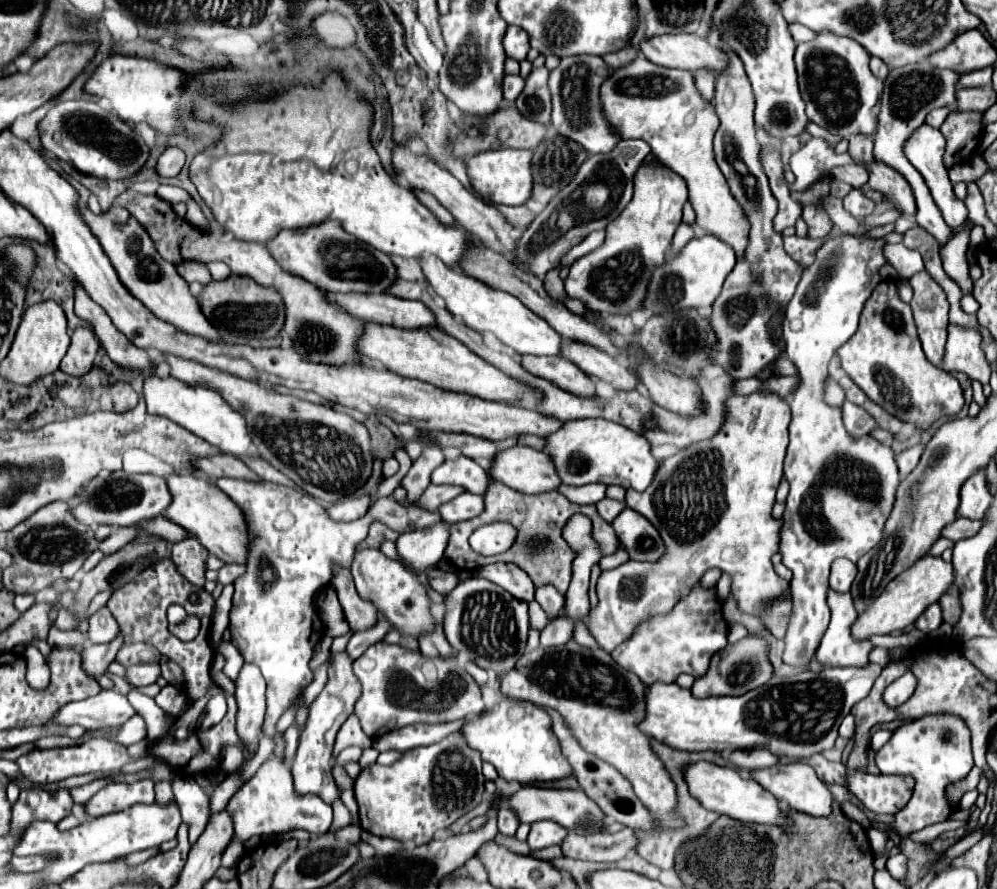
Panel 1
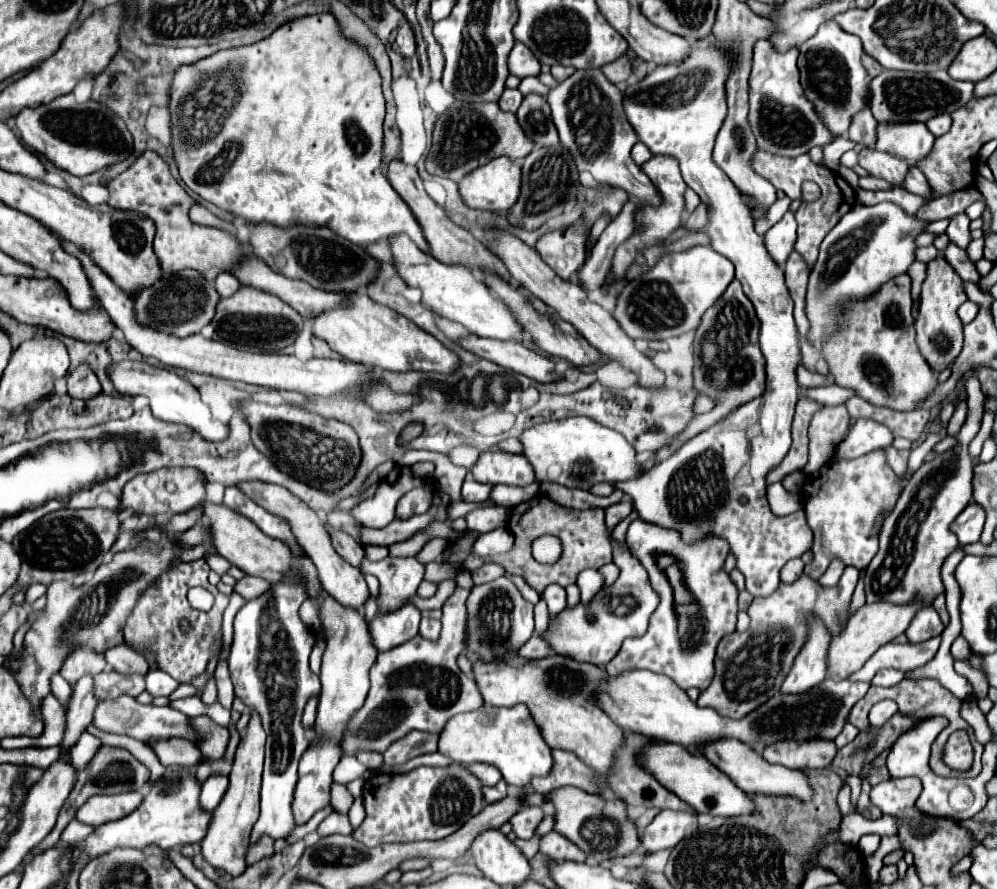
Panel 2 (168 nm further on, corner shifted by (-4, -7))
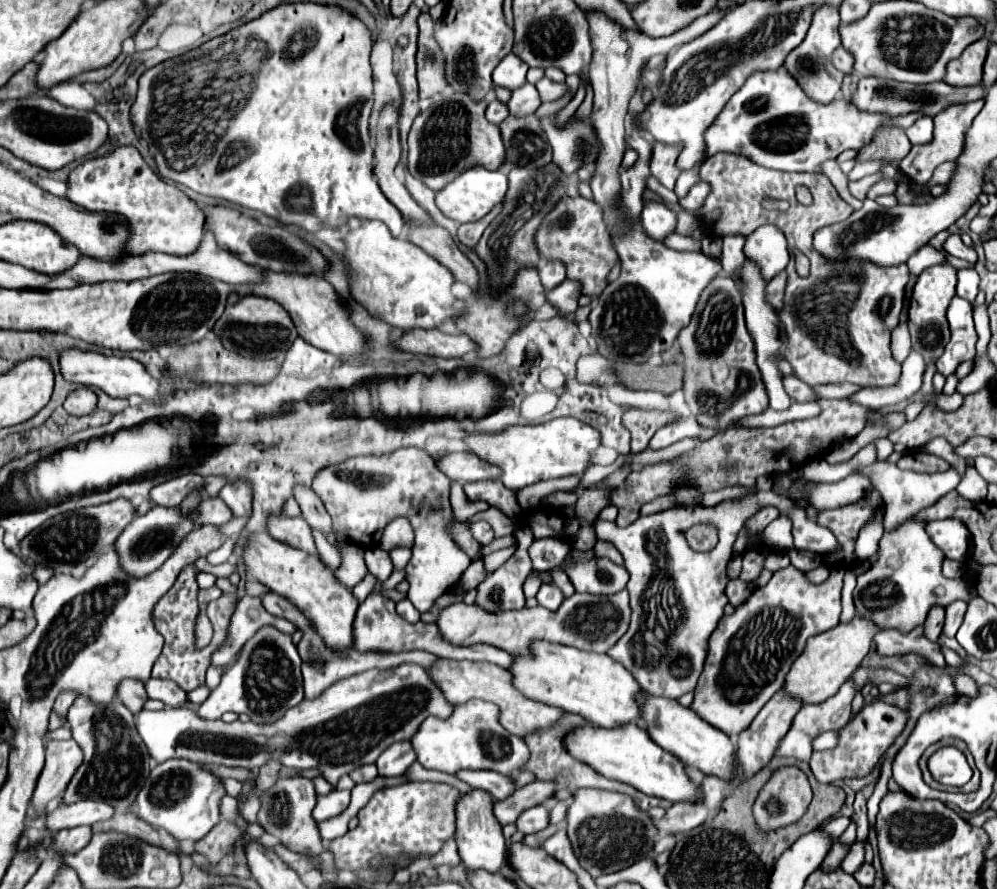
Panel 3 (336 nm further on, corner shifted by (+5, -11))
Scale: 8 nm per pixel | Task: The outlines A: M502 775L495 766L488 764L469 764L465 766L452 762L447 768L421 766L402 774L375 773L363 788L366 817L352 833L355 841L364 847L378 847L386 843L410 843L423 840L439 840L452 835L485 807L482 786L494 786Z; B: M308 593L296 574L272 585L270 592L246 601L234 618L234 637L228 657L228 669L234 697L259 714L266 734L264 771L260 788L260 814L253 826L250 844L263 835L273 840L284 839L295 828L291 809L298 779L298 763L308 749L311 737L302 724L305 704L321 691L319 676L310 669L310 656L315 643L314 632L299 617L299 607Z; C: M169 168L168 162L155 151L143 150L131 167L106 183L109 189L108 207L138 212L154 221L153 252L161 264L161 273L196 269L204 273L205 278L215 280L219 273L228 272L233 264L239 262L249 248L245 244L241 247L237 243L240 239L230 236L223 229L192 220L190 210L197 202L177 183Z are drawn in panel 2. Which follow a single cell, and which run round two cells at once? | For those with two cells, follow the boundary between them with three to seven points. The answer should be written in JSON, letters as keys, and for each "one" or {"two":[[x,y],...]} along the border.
{"A":{"two":[[467,766],[466,769],[482,785]]},"B":"one","C":"one"}

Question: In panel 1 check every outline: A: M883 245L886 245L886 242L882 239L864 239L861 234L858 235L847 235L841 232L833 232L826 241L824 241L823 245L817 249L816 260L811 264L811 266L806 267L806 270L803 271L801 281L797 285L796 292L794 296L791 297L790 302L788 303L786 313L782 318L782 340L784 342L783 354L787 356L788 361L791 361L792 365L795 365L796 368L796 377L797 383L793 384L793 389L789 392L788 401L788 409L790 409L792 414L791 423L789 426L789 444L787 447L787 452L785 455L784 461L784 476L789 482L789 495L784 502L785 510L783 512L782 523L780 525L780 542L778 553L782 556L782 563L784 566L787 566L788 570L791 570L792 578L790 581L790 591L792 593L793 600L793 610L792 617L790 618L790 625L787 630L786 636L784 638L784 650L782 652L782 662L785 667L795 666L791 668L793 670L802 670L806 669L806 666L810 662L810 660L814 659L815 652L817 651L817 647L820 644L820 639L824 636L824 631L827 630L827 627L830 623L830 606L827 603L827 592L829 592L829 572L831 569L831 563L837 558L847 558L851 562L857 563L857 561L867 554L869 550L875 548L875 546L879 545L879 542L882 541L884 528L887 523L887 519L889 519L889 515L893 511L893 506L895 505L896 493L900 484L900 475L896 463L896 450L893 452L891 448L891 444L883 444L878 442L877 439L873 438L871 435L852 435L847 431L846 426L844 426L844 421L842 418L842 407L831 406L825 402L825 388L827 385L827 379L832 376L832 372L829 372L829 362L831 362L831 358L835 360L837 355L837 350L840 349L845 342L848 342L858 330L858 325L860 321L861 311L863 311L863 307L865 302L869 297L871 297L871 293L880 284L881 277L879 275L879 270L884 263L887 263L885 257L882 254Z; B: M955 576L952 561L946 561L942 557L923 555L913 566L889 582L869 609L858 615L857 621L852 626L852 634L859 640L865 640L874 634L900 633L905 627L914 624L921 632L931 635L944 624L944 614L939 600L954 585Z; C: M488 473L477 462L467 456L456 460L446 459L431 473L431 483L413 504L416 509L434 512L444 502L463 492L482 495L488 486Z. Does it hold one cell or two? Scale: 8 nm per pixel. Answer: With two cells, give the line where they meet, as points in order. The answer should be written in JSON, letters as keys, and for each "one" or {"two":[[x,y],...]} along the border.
{"A":"one","B":{"two":[[938,603],[933,602],[914,623]]},"C":{"two":[[431,483],[460,485],[466,490]]}}

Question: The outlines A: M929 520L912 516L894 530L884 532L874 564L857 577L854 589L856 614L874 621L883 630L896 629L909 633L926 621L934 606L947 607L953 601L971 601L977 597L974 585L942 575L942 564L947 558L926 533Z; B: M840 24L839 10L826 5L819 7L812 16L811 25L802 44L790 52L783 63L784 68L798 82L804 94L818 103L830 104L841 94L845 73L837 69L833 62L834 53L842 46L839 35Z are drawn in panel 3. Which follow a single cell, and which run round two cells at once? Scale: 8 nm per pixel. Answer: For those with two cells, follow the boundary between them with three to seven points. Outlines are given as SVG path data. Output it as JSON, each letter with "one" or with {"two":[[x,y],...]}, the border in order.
{"A":"one","B":"one"}

